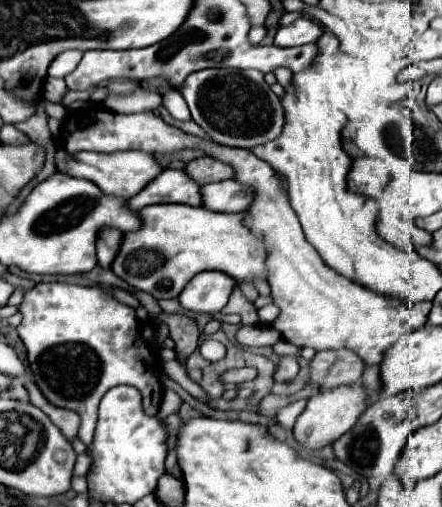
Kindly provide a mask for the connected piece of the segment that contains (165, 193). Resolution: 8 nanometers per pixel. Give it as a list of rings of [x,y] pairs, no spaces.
[[[167,168],[155,178],[155,182],[151,182],[135,198],[131,198],[129,206],[141,210],[145,206],[165,204],[165,202],[201,206],[203,204],[201,186],[185,170]]]

